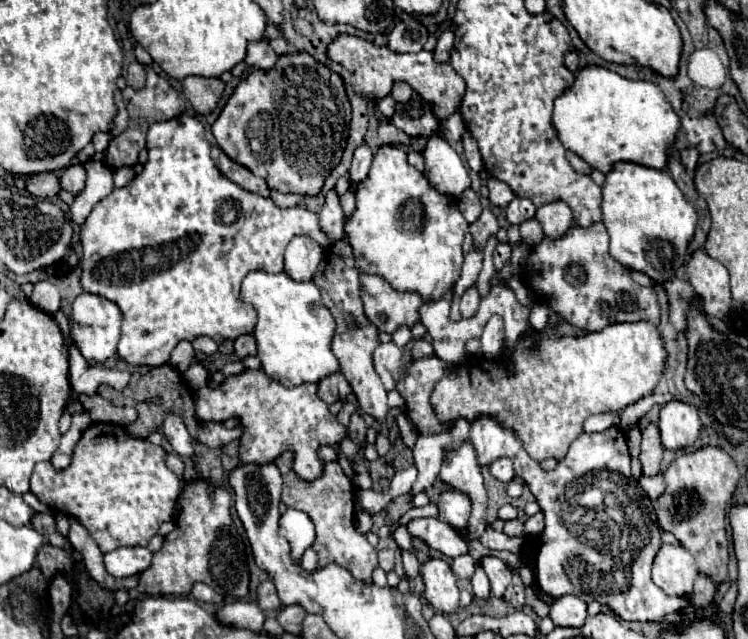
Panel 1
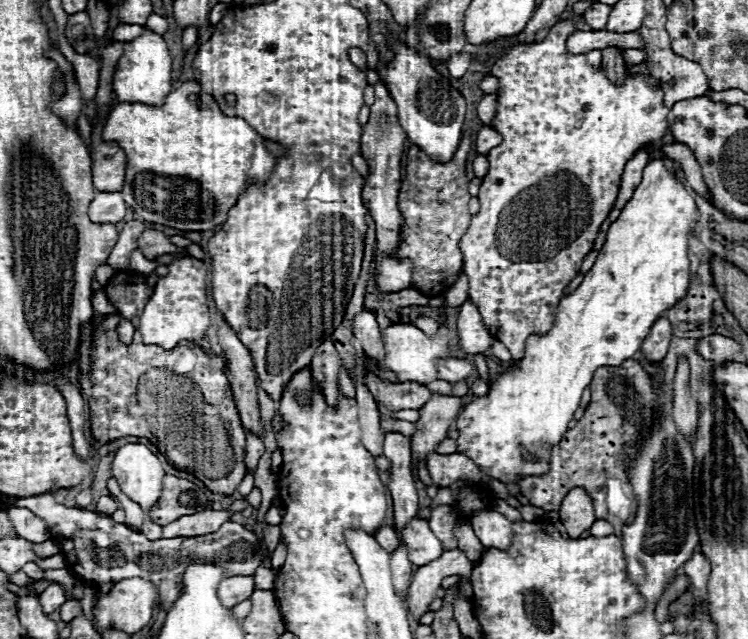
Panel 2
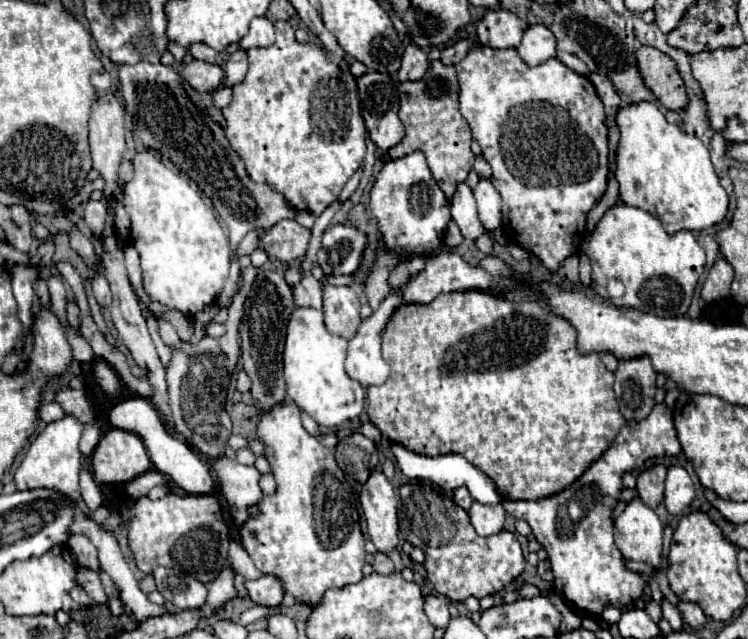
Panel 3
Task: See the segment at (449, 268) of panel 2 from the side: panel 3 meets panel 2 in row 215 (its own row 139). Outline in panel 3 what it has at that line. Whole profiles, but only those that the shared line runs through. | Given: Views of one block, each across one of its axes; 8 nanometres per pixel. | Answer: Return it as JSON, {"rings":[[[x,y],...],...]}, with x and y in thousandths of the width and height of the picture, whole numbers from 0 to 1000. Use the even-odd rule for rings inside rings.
{"rings":[[[588,94],[578,97],[572,113],[559,128],[540,128],[535,131],[535,188],[540,194],[543,213],[532,228],[521,232],[521,247],[537,247],[551,241],[553,235],[564,235],[570,241],[572,260],[586,285],[588,297],[596,310],[604,310],[610,288],[623,282],[631,257],[634,241],[628,235],[628,197],[618,185],[612,172],[612,122],[607,103],[596,103]]]}

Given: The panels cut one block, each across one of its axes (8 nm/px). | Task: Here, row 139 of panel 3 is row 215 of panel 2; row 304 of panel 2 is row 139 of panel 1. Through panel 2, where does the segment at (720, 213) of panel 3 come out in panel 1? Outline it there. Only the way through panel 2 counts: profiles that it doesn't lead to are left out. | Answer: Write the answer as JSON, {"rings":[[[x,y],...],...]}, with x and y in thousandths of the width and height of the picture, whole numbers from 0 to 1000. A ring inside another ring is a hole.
{"rings":[[[781,103],[770,113],[765,135],[741,156],[738,197],[759,235],[810,272],[826,250],[885,266],[909,188],[872,128],[840,125],[805,103]]]}

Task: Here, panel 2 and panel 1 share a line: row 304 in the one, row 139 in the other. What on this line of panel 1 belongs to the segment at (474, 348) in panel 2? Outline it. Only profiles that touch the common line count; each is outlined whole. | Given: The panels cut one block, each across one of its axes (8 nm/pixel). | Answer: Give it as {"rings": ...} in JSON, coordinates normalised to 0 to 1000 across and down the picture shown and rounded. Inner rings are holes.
{"rings":[[[623,203],[620,213],[618,213],[618,225],[620,225],[620,244],[623,244],[628,263],[631,263],[634,269],[642,269],[642,266],[644,266],[644,241],[642,241],[642,235],[639,235],[636,219],[631,216],[631,210],[628,210],[626,203]]]}

